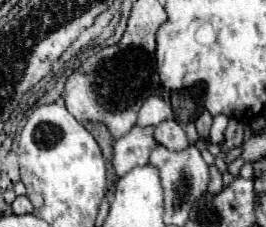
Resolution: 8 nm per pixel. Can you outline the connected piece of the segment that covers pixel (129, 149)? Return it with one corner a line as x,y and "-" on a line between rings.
134,125
130,133
124,137
116,139
114,143
114,169
118,177
126,175
130,169
138,165
148,165
150,163
150,153
158,145
156,137
152,137
156,127
140,127

